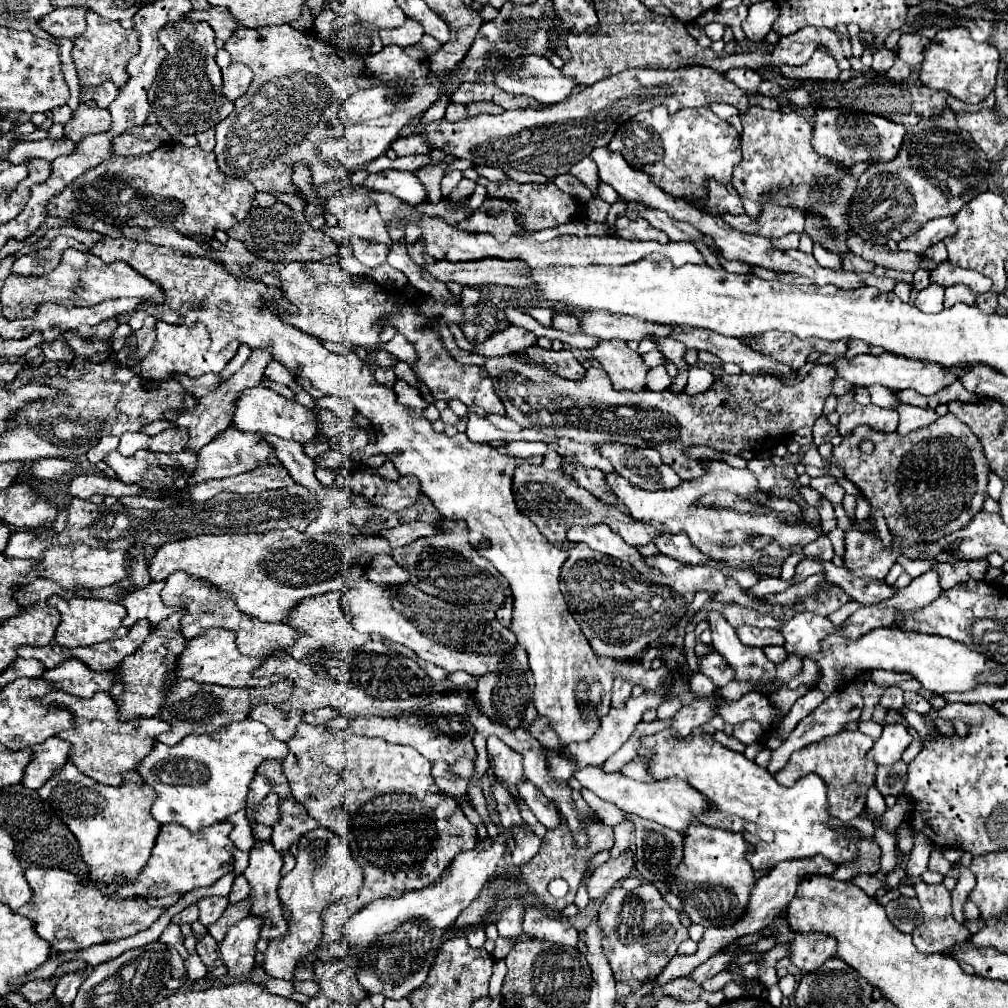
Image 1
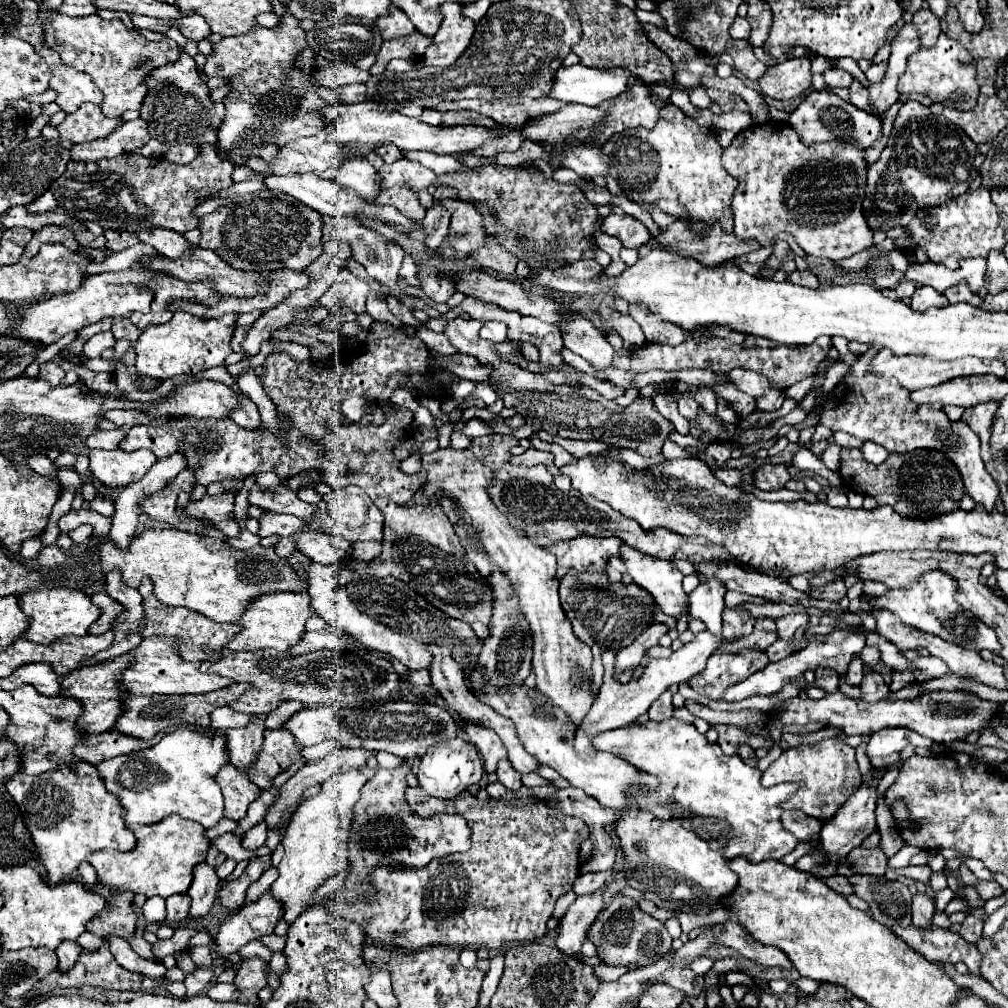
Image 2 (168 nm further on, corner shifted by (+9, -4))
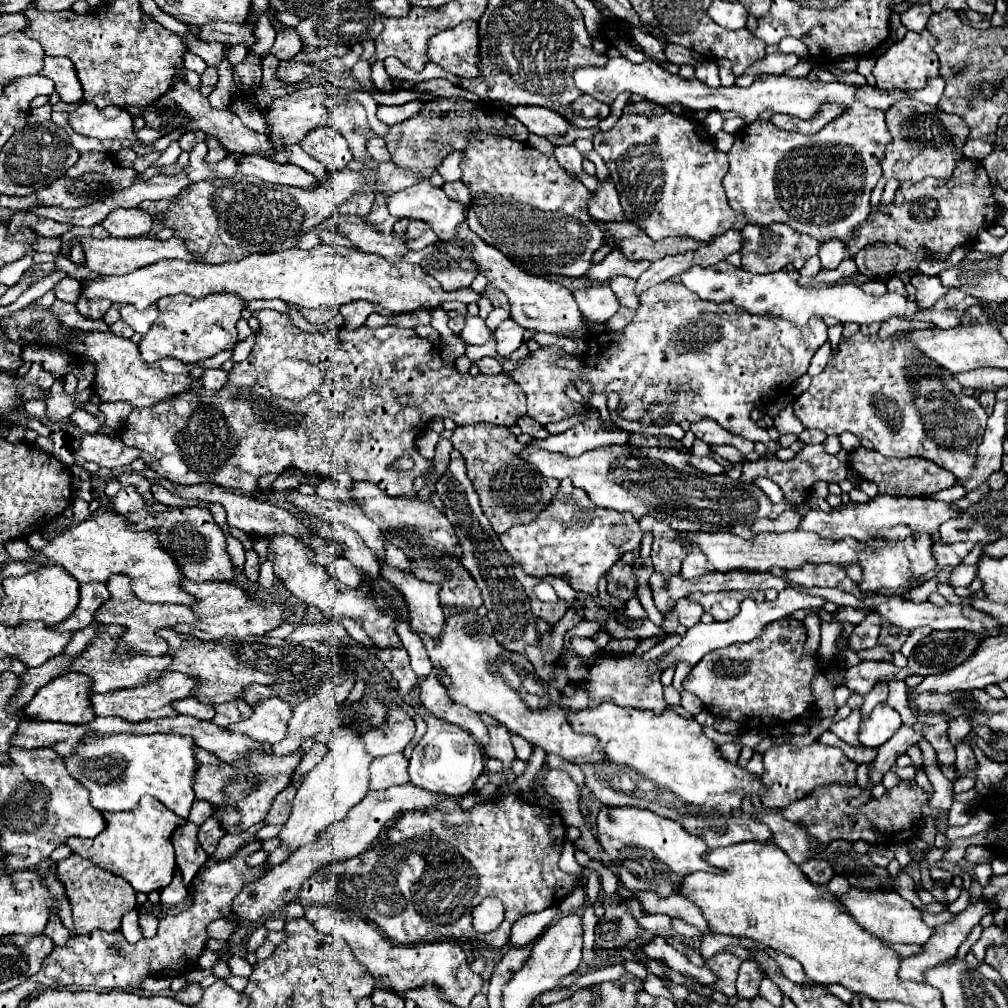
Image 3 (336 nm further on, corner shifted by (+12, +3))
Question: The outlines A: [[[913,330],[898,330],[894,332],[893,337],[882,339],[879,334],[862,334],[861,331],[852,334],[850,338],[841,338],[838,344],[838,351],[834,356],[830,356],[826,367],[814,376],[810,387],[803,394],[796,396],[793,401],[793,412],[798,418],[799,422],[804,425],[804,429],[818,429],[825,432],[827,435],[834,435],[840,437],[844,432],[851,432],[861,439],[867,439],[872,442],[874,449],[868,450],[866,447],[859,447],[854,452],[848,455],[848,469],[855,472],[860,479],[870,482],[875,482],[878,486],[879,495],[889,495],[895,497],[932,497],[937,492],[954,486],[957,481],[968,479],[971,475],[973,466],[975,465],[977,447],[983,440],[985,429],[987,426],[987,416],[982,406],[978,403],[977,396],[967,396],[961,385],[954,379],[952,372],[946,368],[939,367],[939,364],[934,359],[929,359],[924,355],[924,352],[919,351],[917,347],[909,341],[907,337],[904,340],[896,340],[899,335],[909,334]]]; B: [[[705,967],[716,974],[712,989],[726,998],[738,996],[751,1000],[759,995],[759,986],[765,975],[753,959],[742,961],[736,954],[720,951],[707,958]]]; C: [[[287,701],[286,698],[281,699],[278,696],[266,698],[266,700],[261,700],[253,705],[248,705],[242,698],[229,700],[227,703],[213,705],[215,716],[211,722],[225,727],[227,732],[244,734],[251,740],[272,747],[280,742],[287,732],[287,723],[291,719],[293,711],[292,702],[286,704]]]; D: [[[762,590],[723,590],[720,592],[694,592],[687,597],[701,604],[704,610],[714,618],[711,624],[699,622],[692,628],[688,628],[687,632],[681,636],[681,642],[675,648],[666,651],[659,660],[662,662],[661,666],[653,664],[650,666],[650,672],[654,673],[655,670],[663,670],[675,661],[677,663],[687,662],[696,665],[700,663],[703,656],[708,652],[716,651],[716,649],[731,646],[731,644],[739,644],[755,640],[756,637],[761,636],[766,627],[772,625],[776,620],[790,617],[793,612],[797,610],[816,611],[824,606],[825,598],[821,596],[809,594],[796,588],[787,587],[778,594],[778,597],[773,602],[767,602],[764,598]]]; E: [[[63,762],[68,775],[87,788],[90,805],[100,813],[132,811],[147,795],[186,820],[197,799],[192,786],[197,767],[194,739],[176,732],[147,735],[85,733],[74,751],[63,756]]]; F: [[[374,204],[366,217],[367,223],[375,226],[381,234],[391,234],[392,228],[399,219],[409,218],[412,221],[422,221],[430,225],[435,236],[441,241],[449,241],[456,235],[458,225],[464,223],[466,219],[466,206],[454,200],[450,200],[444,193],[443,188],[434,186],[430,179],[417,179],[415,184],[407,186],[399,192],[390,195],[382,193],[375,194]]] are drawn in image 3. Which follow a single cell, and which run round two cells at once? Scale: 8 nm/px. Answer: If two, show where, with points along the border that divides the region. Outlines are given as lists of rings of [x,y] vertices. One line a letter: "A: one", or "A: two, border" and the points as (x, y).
A: two, border (874, 449), (885, 456), (900, 458), (913, 456), (927, 459), (947, 469), (957, 480)
B: two, border (743, 961), (739, 965), (736, 974), (735, 988), (737, 995)
C: two, border (251, 705), (251, 713), (245, 719), (230, 723), (225, 727)
D: two, border (764, 598), (758, 601), (746, 597), (732, 617), (715, 621)
E: one
F: two, border (387, 195), (387, 209), (399, 218)

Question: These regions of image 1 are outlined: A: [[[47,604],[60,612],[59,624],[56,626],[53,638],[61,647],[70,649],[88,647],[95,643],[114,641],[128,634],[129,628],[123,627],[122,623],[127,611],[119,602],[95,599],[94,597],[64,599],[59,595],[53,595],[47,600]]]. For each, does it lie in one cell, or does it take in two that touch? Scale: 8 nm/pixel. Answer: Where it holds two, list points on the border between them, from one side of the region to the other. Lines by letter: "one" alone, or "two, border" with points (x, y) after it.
A: one

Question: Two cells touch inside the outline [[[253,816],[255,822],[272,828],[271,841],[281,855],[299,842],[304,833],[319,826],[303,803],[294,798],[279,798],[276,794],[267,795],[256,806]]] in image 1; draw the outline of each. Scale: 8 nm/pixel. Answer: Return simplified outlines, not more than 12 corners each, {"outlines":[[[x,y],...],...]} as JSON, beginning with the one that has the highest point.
{"outlines":[[[269,794],[254,809],[255,822],[272,827],[279,796]],[[279,798],[271,841],[282,855],[318,826],[303,803]]]}

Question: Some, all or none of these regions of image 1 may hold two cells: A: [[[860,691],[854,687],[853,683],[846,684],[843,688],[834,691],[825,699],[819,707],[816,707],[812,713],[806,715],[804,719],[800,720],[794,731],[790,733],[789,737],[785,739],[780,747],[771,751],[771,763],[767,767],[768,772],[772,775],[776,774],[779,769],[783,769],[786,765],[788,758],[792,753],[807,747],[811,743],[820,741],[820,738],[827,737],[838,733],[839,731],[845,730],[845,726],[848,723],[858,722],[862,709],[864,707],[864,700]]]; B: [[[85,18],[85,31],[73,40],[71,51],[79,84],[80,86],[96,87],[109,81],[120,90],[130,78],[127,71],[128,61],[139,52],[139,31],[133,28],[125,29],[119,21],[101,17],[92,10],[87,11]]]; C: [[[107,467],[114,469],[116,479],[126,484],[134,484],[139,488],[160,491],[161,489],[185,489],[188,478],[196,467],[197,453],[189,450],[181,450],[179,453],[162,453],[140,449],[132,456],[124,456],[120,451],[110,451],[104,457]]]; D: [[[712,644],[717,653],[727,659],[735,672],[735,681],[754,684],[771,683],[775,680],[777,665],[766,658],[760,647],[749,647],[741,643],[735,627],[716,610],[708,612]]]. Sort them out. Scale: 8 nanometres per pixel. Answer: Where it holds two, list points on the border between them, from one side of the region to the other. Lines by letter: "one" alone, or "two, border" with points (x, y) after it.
A: one
B: one
C: one
D: one

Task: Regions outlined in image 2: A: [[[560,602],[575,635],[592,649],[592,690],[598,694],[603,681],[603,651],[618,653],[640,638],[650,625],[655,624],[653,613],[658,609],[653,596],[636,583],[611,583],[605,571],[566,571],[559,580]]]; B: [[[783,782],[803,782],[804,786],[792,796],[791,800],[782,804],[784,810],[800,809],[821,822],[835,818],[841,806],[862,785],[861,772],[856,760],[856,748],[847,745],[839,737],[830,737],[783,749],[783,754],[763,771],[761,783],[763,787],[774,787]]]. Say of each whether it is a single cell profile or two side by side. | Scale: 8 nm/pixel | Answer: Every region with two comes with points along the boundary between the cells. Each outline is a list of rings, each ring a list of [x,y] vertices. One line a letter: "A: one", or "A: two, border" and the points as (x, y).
A: one
B: one

